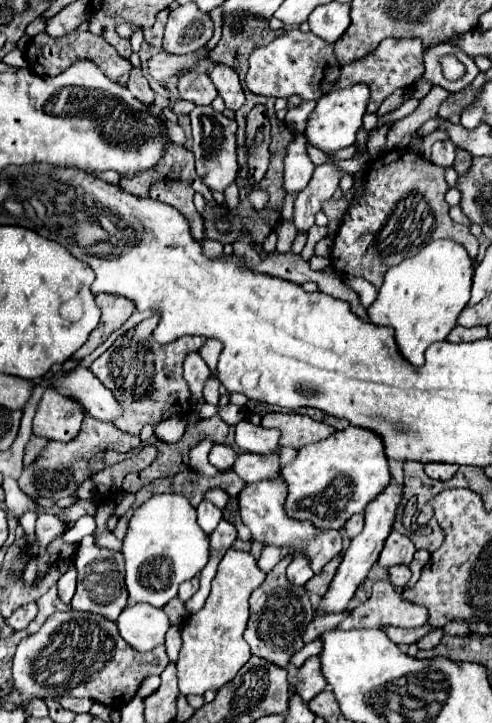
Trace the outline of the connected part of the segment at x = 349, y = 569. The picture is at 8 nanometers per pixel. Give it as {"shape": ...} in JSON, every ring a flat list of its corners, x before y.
{"shape":[[391,482,391,486,387,486,387,492,381,492,365,508,365,528,363,528,363,532,359,536,355,536,351,540,349,548,345,550,345,556,343,556,341,566,337,568,337,574,335,574,333,582,329,584,329,590,325,592,325,596,319,602,317,616,327,616,327,614,337,614,337,612,345,612,347,610,351,598,355,596,355,590,367,578,369,570,375,566,375,562,379,558,379,552,383,548,383,542,385,542,385,538,391,532,391,526,393,526,393,520,395,520,395,510,397,510,397,504,401,500,401,492,403,492,401,486,397,486,395,482]]}

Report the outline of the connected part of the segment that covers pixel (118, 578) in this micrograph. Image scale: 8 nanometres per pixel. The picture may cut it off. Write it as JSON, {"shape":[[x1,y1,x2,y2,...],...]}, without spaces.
{"shape":[[85,536,75,554,75,568,77,568,77,592,71,600,71,608,101,614,107,620,117,620,119,612,129,602,129,594,125,588,123,554,109,550,109,548,99,548,99,546,91,544,91,536]]}

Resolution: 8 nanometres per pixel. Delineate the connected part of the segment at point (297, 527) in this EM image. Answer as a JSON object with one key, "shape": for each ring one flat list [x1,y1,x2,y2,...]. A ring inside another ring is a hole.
{"shape":[[283,476,269,480,259,480,253,484,245,484,245,488,239,494,239,512,243,524,251,530,251,536,261,546,287,546,301,554,305,554,311,562,311,568,315,574,321,572,321,568,341,552,341,534,337,530,319,530,315,532,315,524,307,520,295,520,285,512,285,500,287,500,287,484]]}

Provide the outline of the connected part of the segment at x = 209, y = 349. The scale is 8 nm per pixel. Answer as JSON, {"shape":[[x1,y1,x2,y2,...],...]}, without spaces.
{"shape":[[207,340,207,344,199,350,201,358,205,360,205,364,211,368,211,372,217,370,217,358,221,354,221,344,217,340]]}

